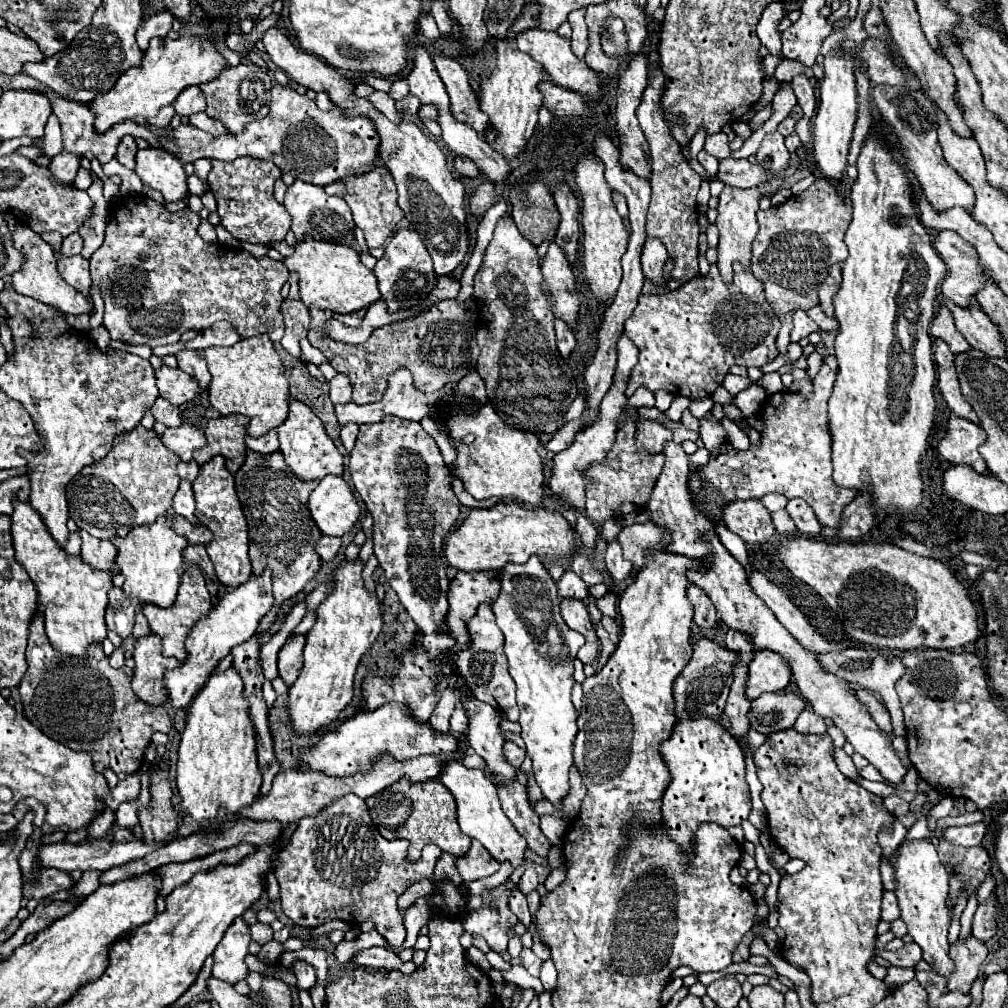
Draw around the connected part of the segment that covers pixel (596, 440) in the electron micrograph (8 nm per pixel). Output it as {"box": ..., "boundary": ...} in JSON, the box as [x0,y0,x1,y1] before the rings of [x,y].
{"box":[547,334,639,512],"boundary":[[[621,334],[619,344],[617,344],[617,366],[615,366],[615,374],[613,374],[613,386],[605,394],[605,398],[599,406],[599,418],[591,426],[587,426],[583,432],[579,432],[575,442],[567,450],[555,454],[555,458],[553,458],[553,472],[551,472],[551,478],[549,478],[547,486],[553,492],[553,496],[569,508],[575,508],[575,510],[583,512],[585,486],[591,484],[591,480],[585,476],[585,470],[593,462],[603,462],[603,458],[607,456],[607,450],[611,450],[611,446],[615,442],[617,422],[619,422],[619,416],[623,412],[623,406],[627,406],[627,396],[625,396],[627,380],[629,380],[629,374],[631,374],[631,370],[637,362],[637,358],[639,358],[637,346],[627,338],[627,334]]]}

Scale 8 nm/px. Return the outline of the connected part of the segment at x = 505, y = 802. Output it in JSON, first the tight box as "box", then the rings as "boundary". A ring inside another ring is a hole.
{"box":[497,782,551,858],"boundary":[[[507,782],[507,786],[497,784],[497,794],[503,812],[513,822],[517,832],[527,840],[529,848],[541,858],[547,858],[551,842],[543,836],[539,828],[539,816],[535,814],[535,810],[531,810],[525,786],[521,786],[519,782]]]}

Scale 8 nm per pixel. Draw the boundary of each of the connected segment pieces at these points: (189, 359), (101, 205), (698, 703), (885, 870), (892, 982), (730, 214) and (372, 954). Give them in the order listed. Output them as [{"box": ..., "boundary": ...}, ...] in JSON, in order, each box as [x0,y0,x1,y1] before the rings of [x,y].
[{"box":[177,350,211,394],"boundary":[[[181,350],[181,352],[177,352],[177,362],[179,362],[179,368],[183,372],[193,376],[199,382],[199,386],[203,386],[203,394],[205,394],[211,376],[209,376],[207,364],[201,358],[201,354],[197,354],[195,350]]]},{"box":[77,182,109,258],"boundary":[[[93,182],[87,188],[87,194],[95,200],[95,210],[91,210],[91,218],[87,218],[87,222],[83,222],[83,226],[77,230],[79,236],[83,238],[83,250],[81,250],[83,258],[91,258],[91,254],[103,244],[105,238],[103,230],[109,218],[109,202],[103,198],[101,182]]]},{"box":[673,638,735,720],"boundary":[[[703,638],[693,646],[693,656],[683,672],[677,676],[673,686],[673,696],[679,696],[679,706],[675,708],[677,720],[685,718],[719,718],[727,702],[729,686],[733,682],[733,664],[735,654],[727,648]]]},{"box":[881,856,895,890],"boundary":[[[883,856],[881,860],[881,878],[883,878],[885,890],[895,890],[895,876],[893,876],[893,868],[887,862],[887,856]]]},{"box":[883,966,915,988],"boundary":[[[891,966],[889,972],[887,972],[887,976],[883,978],[883,982],[885,982],[887,988],[899,988],[899,986],[903,986],[905,982],[913,980],[913,974],[915,974],[915,970],[905,970],[905,968]]]},{"box":[715,186,761,284],"boundary":[[[725,186],[721,196],[719,196],[719,206],[717,206],[717,220],[715,226],[719,228],[719,244],[717,244],[717,268],[723,278],[723,282],[731,284],[733,282],[733,264],[739,262],[741,266],[751,264],[751,242],[757,234],[757,210],[759,210],[759,198],[761,198],[761,188],[749,188],[749,190],[739,190]]]},{"box":[355,948,415,974],"boundary":[[[369,948],[369,950],[361,950],[359,954],[355,954],[355,962],[359,962],[361,966],[373,966],[373,968],[385,968],[385,970],[399,970],[403,974],[411,974],[415,970],[413,960],[403,962],[399,958],[399,954],[387,950],[387,948]]]}]

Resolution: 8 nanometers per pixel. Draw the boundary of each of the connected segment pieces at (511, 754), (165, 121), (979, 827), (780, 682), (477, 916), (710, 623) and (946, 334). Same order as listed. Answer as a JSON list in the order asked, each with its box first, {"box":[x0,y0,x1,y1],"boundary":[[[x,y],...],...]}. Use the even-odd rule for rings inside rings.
[{"box":[503,742,525,770],"boundary":[[[505,742],[505,744],[503,744],[503,754],[505,754],[505,758],[507,758],[507,762],[509,762],[511,766],[515,766],[517,770],[521,768],[523,758],[525,758],[525,752],[523,752],[517,744],[513,744],[513,742]]]},{"box":[149,106,175,128],"boundary":[[[163,106],[155,118],[149,118],[149,122],[151,122],[151,124],[155,124],[155,126],[165,128],[165,126],[169,126],[169,122],[171,122],[171,118],[173,118],[173,116],[175,116],[173,106]]]},{"box":[941,822,987,846],"boundary":[[[983,822],[971,826],[953,826],[953,828],[945,828],[941,838],[953,846],[979,846],[985,836],[985,830],[987,826]]]},{"box":[747,650,791,700],"boundary":[[[759,650],[749,664],[749,682],[747,682],[747,698],[755,700],[763,692],[781,692],[791,680],[787,674],[787,662],[779,658],[779,654],[771,654],[771,650]]]},{"box":[463,880,517,952],"boundary":[[[507,880],[491,890],[485,890],[481,894],[485,904],[479,910],[471,910],[463,922],[467,932],[485,938],[487,944],[497,952],[507,950],[507,930],[515,930],[517,924],[517,916],[509,910],[507,902],[515,888],[517,884]],[[491,902],[495,902],[495,906],[491,906]]]},{"box":[687,584,717,628],"boundary":[[[691,584],[687,588],[687,598],[691,600],[691,604],[695,608],[695,614],[693,614],[695,626],[699,626],[699,628],[713,628],[715,622],[717,622],[717,616],[715,616],[717,610],[715,610],[713,602],[707,598],[707,594],[701,588],[697,588],[695,584]]]},{"box":[931,306,969,354],"boundary":[[[945,306],[939,308],[939,312],[937,312],[937,316],[935,316],[933,324],[931,324],[931,334],[933,334],[935,338],[945,340],[955,354],[969,350],[969,342],[967,342],[967,340],[961,336],[961,332],[955,328],[953,316],[951,316],[951,312],[949,312]]]}]

